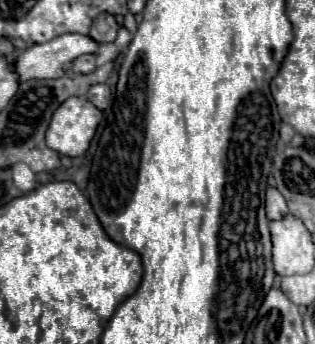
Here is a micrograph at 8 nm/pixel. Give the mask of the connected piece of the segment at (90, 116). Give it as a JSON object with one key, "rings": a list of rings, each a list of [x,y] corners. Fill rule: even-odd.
{"rings":[[[68,97],[52,115],[46,129],[46,145],[60,155],[80,157],[88,151],[102,111],[86,97]]]}

